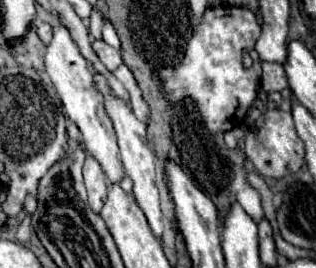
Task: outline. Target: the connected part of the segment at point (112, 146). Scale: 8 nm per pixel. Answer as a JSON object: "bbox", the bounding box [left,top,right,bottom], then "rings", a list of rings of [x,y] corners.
{"bbox":[45,21,125,183],"rings":[[[53,21],[53,39],[47,45],[45,69],[47,69],[51,81],[57,89],[57,95],[61,97],[65,113],[79,127],[87,153],[93,155],[99,161],[109,183],[121,183],[123,177],[125,177],[125,171],[123,171],[123,163],[121,163],[121,157],[119,157],[119,147],[117,147],[113,125],[111,125],[105,109],[103,109],[103,97],[95,91],[95,87],[91,83],[91,71],[87,67],[87,61],[83,59],[79,47],[75,47],[71,33],[59,21]]]}

